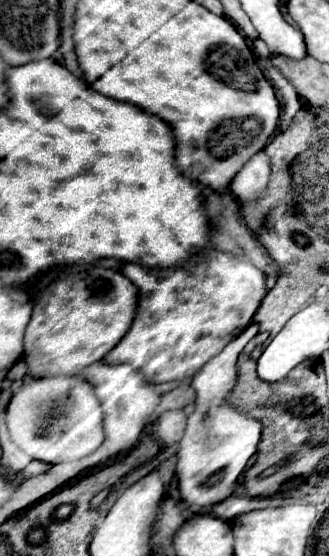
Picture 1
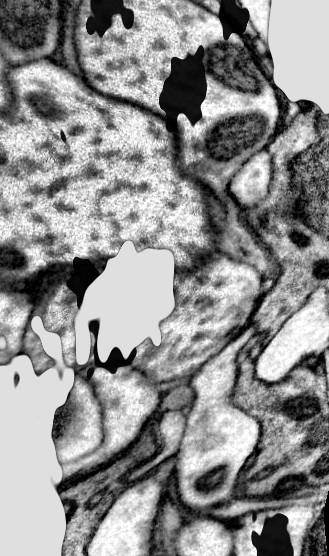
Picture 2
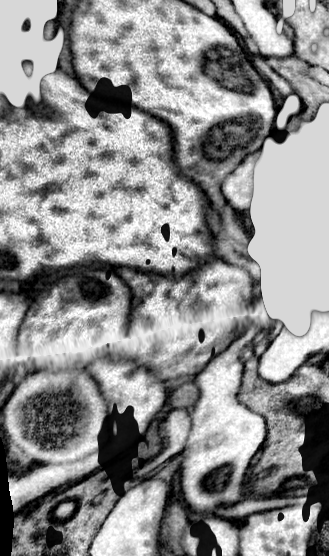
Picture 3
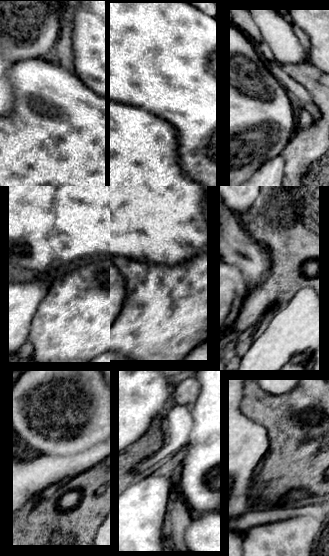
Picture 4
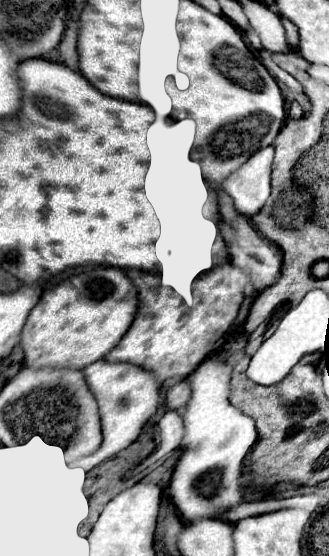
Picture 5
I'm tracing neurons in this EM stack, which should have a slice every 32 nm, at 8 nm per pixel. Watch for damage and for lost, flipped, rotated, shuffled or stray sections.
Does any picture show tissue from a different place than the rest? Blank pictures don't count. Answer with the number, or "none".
none

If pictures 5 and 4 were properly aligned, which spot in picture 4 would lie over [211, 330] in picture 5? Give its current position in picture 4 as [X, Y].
[199, 319]

